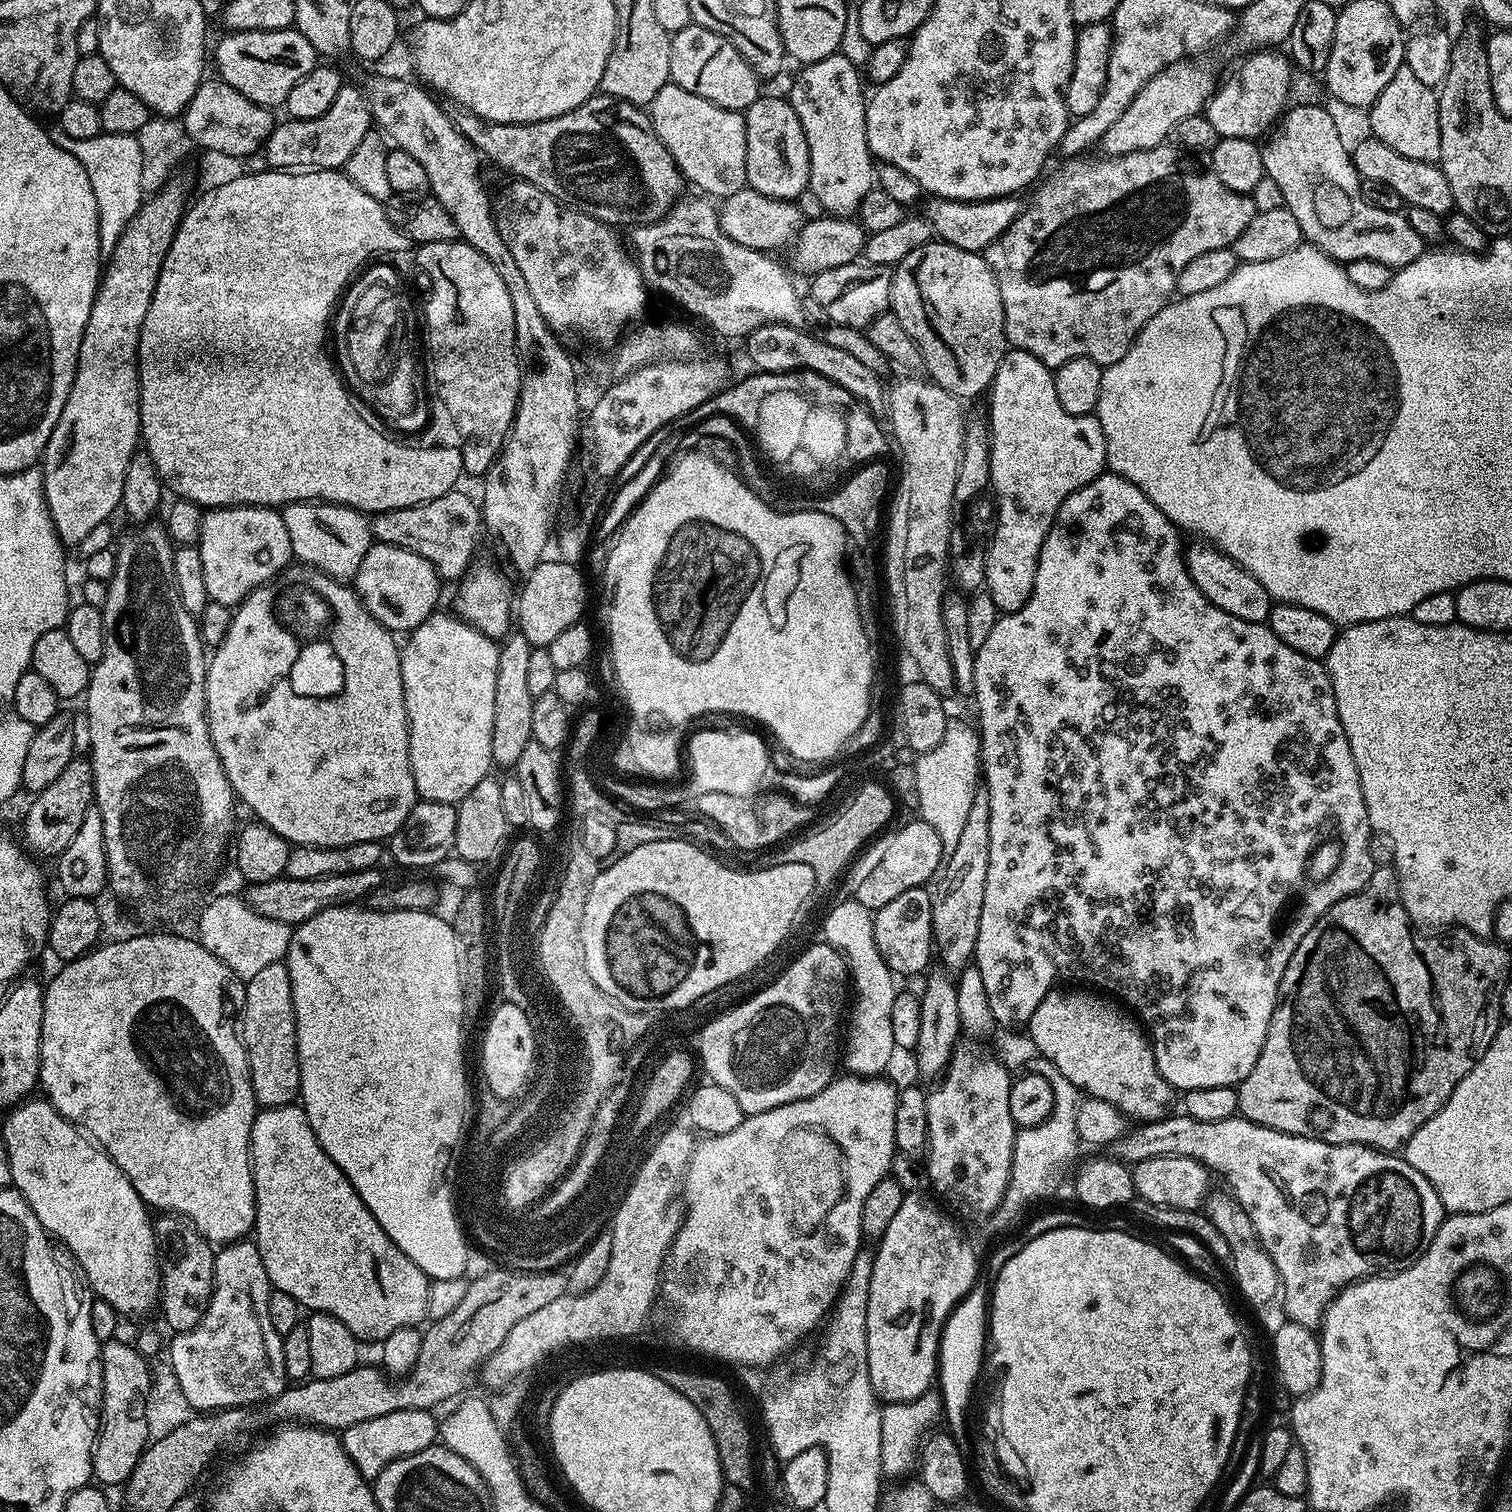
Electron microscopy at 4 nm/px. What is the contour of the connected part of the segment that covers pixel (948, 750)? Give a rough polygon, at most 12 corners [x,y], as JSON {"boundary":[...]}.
{"boundary":[[949,719],[914,765],[919,819],[954,854],[974,804],[980,734]]}

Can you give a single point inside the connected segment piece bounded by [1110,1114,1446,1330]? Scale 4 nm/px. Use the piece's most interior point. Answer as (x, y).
(1328, 1214)

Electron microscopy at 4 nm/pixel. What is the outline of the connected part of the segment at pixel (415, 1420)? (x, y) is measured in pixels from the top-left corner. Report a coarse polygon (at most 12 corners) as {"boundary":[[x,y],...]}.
{"boundary":[[394,1410],[343,1429],[350,1462],[374,1482],[437,1443],[435,1411]]}

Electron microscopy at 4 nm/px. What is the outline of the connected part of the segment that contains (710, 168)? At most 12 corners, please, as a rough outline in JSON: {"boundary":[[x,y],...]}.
{"boundary":[[674,83],[650,127],[712,198],[748,183],[746,122]]}

